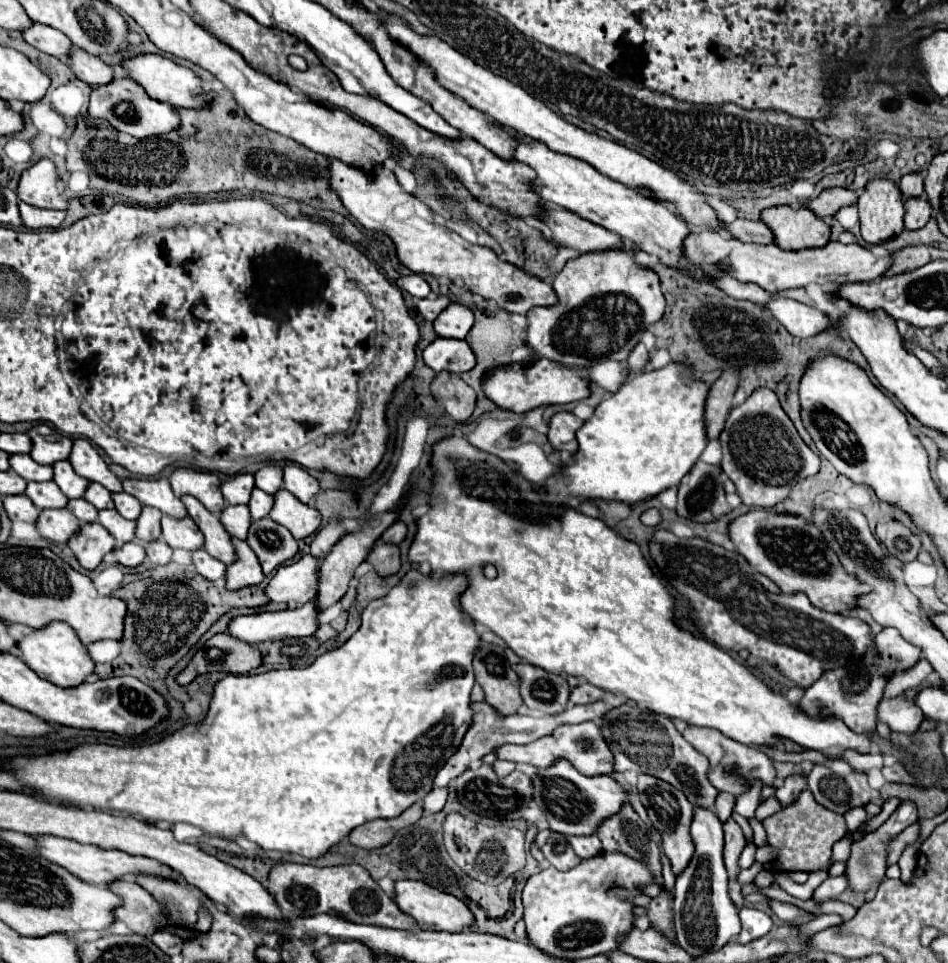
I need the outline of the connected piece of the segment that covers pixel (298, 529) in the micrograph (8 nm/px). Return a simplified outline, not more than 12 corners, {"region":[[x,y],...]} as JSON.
{"region":[[286,489],[274,493],[268,517],[294,539],[312,535],[322,521],[316,507]]}

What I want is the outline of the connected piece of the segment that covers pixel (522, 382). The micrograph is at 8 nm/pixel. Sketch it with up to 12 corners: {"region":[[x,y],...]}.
{"region":[[550,359],[490,367],[482,391],[500,409],[588,397],[588,369]]}

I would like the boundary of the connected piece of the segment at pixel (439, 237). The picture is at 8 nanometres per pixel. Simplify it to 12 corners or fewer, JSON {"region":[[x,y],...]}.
{"region":[[330,159],[328,189],[410,271],[462,277],[508,313],[552,285],[438,225],[394,173]]}

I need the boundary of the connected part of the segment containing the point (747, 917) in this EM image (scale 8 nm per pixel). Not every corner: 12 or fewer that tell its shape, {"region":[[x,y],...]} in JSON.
{"region":[[742,907],[738,943],[766,935],[774,925],[768,913]]}

